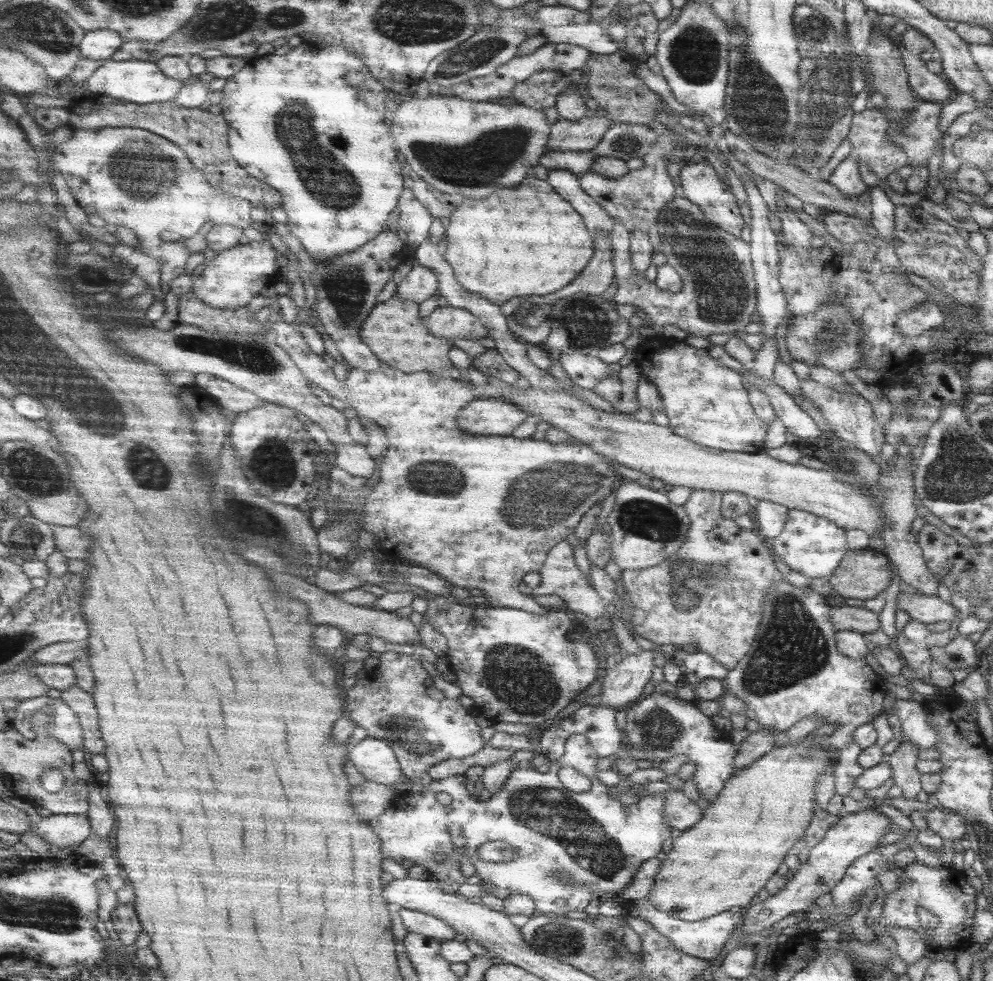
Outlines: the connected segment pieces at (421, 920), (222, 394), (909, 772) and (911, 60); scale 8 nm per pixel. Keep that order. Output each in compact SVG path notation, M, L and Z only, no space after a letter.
M403 908L399 914L401 914L401 920L403 920L407 932L417 932L417 934L435 938L443 944L451 942L457 934L457 930L451 924L447 924L445 920L441 920L437 916L429 916L425 912L409 910L409 908Z
M211 374L195 376L195 384L207 394L211 394L219 402L219 406L223 406L229 414L235 414L235 416L265 404L265 400L259 398L257 394L249 390L241 390L239 386L231 386L227 380L219 380Z
M897 730L897 736L901 736L899 746L887 756L887 764L893 770L893 782L901 788L905 800L919 800L923 798L921 774L915 770L919 748L909 738L905 738L901 730Z
M903 48L899 50L901 50L901 60L907 72L907 84L915 92L915 100L943 106L955 96L953 88L947 84L945 78L941 78L939 74L931 74L917 56L905 52Z

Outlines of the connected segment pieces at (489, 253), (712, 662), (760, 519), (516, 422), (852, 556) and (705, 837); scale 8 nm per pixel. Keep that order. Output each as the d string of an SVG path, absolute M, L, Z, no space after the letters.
M533 176L519 188L501 188L495 196L485 200L467 198L449 222L445 222L445 226L449 226L445 232L445 258L455 268L457 280L469 292L475 292L495 304L505 304L517 296L547 296L569 286L597 250L583 216L557 190L553 190L553 186L549 186L549 180Z
M681 650L677 652L677 656L683 658L681 662L685 668L685 678L687 678L687 684L693 688L693 692L705 680L723 680L727 676L727 670L711 654L705 654L705 652L687 654Z
M759 500L759 504L755 506L755 526L759 530L759 536L765 540L775 540L777 536L781 536L787 512L789 510L781 504Z
M483 396L475 398L461 412L459 424L473 436L513 436L529 416L531 414L513 400L505 400L503 396Z
M857 550L847 552L829 578L829 586L839 598L873 600L877 594L891 586L893 568L883 550Z
M765 728L763 732L749 734L739 746L733 772L735 776L727 780L725 788L721 788L719 800L711 802L705 818L693 830L681 832L681 836L673 840L673 850L667 854L667 860L663 860L655 888L649 892L647 900L653 902L661 912L687 922L709 920L713 916L729 912L731 908L747 910L749 900L765 888L765 884L773 878L771 874L775 872L775 868L785 862L783 856L787 856L787 852L797 844L797 840L809 826L815 806L813 786L817 782L817 776L821 776L829 764L839 766L837 762L829 760L827 754L819 748L819 744L823 742L827 742L827 738L799 740L797 744L787 744L773 750L773 746L777 744L773 730Z

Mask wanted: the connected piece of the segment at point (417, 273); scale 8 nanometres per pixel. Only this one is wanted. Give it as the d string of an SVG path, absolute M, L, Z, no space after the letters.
M417 266L409 272L409 276L397 284L397 292L395 298L401 300L413 300L417 304L421 304L423 300L429 298L437 298L437 290L439 290L439 274L431 268L425 266Z

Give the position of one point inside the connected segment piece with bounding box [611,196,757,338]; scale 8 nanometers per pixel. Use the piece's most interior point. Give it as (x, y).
(719, 296)

